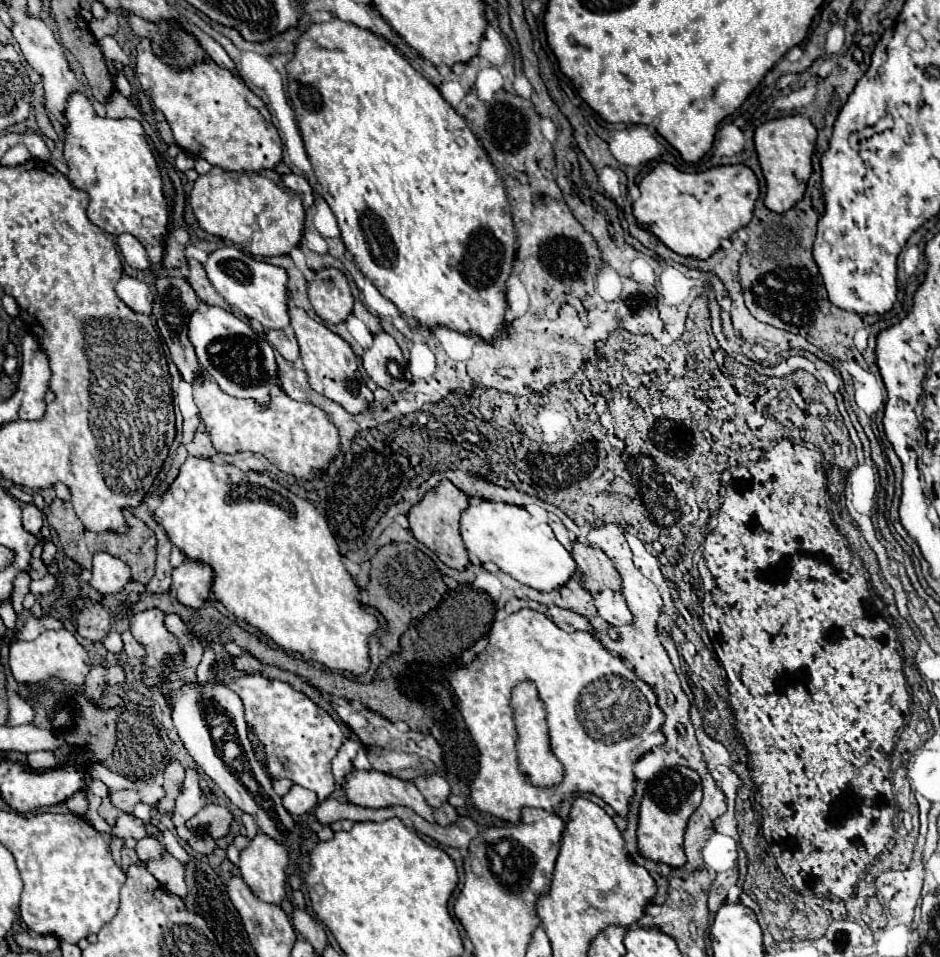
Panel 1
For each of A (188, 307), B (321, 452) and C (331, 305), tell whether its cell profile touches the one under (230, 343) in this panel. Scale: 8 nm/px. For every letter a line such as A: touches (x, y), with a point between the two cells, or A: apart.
A: touches (191, 342)
B: touches (240, 397)
C: apart

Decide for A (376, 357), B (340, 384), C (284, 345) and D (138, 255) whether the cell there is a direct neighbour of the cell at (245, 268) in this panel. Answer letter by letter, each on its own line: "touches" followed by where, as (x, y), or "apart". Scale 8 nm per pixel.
A: apart
B: touches (288, 316)
C: touches (275, 328)
D: apart

